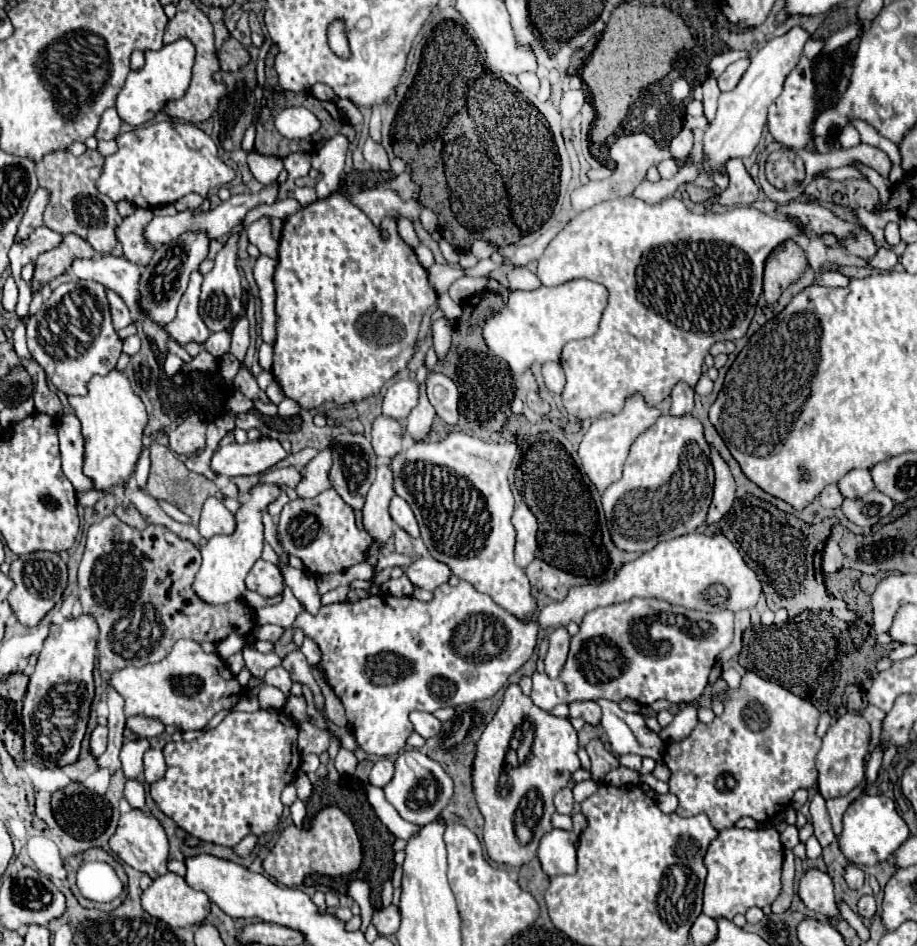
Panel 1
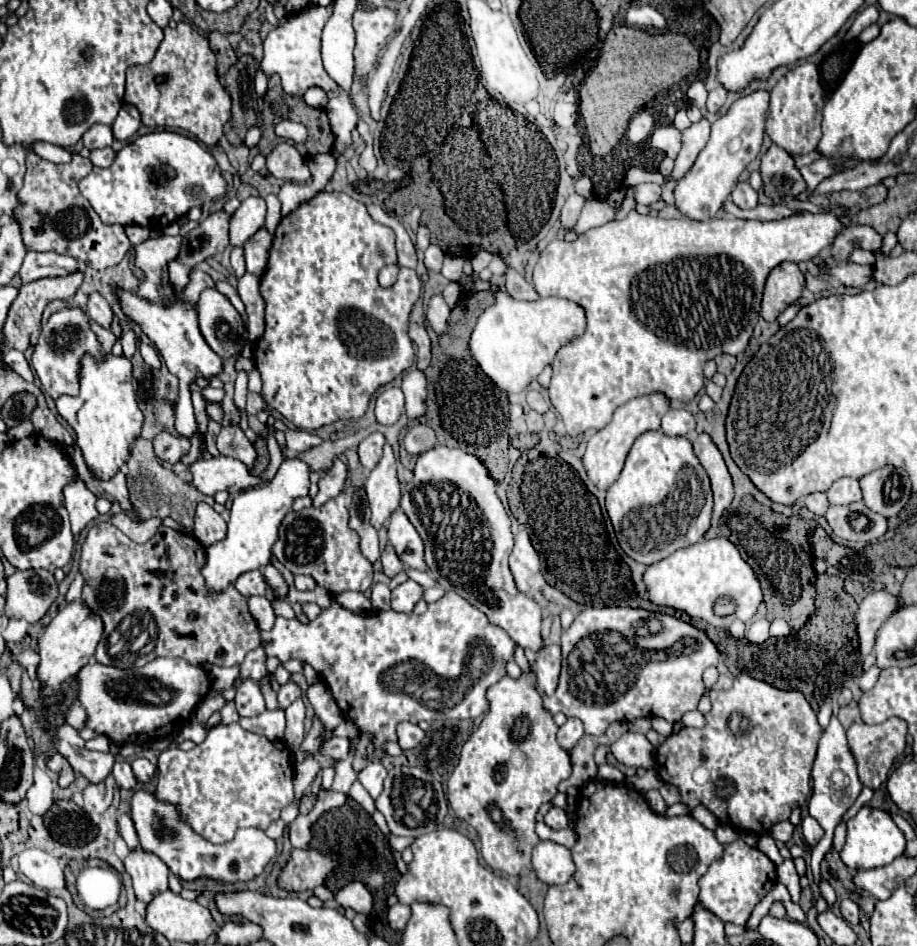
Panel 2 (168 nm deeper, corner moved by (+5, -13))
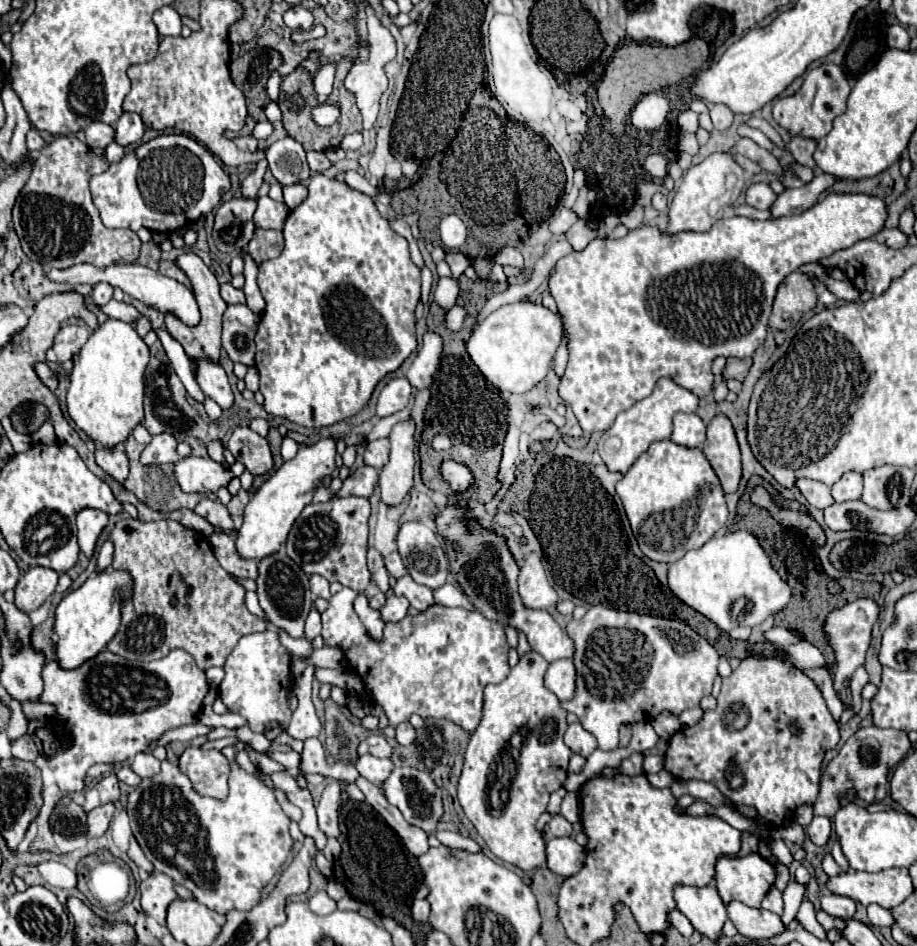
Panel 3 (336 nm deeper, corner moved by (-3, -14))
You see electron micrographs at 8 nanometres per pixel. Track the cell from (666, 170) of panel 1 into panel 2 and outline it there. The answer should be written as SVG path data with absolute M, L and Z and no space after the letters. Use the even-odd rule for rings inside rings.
M643 183L637 185L637 203L641 205L653 205L661 199L661 187L655 183Z

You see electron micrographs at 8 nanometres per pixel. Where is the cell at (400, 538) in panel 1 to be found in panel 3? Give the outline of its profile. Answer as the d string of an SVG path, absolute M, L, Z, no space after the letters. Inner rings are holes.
M391 552L389 556L385 556L385 568L387 568L389 574L395 576L395 578L401 578L401 576L407 574L407 570L405 570L405 566L403 566L403 562L401 562L399 552Z

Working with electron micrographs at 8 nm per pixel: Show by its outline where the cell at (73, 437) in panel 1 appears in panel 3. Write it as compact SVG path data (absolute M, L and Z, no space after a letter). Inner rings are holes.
M85 508L85 512L77 514L77 538L79 538L79 548L81 552L91 558L97 538L103 532L103 528L107 526L107 516L105 512L97 512L91 508Z

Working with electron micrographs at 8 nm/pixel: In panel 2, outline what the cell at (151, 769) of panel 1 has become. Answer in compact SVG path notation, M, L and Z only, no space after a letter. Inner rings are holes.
M143 757L133 759L133 761L131 761L131 767L133 767L133 773L135 773L137 781L139 781L139 783L143 783L143 785L151 783L151 781L153 781L153 777L155 777L155 771L157 771L157 767L155 767L151 761L143 759Z

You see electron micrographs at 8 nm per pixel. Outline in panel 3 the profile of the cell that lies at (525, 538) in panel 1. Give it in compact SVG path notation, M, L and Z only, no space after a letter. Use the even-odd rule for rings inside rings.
M529 554L521 566L519 596L523 606L531 610L547 610L557 604L557 592L549 584L541 560L535 554Z

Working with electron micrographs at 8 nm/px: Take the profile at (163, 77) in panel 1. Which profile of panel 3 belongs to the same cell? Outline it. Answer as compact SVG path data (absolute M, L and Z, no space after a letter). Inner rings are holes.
M123 112L123 116L113 124L113 128L115 128L115 142L119 146L129 146L139 142L145 132L141 116L133 112Z

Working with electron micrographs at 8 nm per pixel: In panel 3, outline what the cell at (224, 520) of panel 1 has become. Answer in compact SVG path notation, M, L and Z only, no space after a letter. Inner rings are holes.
M203 498L197 506L195 506L195 512L205 516L213 526L217 528L223 528L223 530L233 530L233 520L227 512L227 508L219 502L219 500L209 500L209 498Z

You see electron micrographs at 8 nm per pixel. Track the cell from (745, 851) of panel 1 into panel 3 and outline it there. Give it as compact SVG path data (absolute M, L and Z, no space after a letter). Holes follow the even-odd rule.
M757 854L737 860L721 858L717 862L715 882L725 904L729 900L739 900L747 906L759 908L775 882L775 868Z

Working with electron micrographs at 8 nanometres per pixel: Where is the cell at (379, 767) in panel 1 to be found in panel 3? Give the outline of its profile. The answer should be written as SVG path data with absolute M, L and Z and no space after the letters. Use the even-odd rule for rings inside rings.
M363 754L357 758L355 768L359 770L363 778L367 778L373 784L379 784L379 782L385 782L385 776L389 776L389 772L393 770L393 762L389 758L377 758L373 754Z

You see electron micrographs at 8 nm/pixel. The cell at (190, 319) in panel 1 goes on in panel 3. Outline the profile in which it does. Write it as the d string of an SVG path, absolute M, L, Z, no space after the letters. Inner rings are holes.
M205 360L205 364L201 364L201 368L197 368L195 378L201 386L201 390L205 392L205 396L209 396L211 400L215 400L223 410L233 408L233 390L229 386L227 374L221 368L221 364L209 364L209 360Z

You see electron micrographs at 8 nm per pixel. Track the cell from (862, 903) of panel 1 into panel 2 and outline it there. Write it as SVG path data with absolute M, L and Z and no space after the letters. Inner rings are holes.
M843 899L841 901L841 915L843 915L843 919L845 921L849 921L851 925L859 925L859 915L861 915L861 909L859 909L859 905L857 903L853 903L851 899Z

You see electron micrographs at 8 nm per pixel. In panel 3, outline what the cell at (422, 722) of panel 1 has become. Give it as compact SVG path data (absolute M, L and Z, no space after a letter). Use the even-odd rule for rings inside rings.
M409 722L397 724L397 728L395 728L395 740L397 740L399 744L403 744L403 746L411 744L411 742L415 740L415 728L413 728Z

